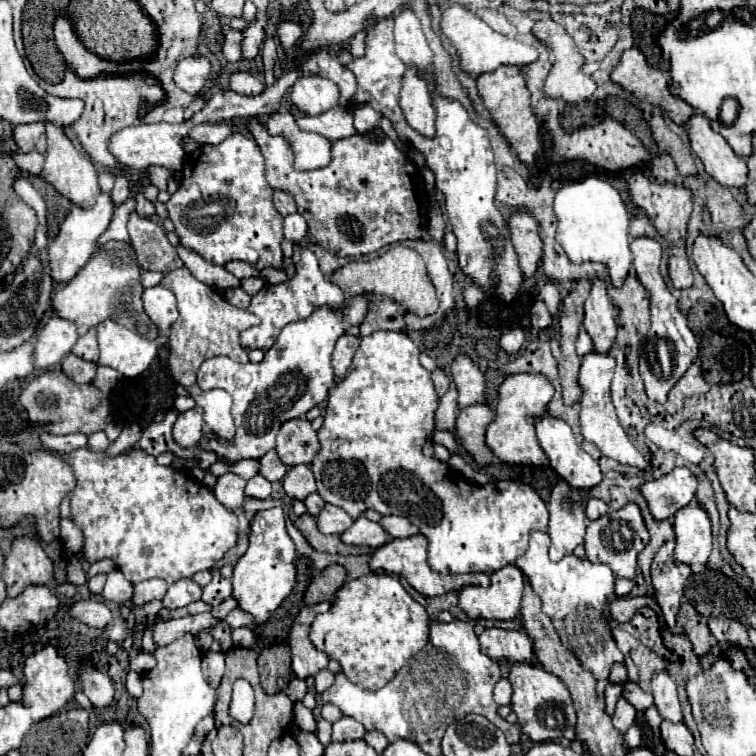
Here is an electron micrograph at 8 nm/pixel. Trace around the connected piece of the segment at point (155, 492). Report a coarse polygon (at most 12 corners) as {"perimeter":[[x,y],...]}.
{"perimeter":[[79,448],[91,564],[175,584],[237,544],[237,516],[143,450]]}

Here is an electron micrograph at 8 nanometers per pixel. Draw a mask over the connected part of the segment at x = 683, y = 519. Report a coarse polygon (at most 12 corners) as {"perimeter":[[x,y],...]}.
{"perimeter":[[693,502],[675,514],[675,562],[705,564],[711,522]]}

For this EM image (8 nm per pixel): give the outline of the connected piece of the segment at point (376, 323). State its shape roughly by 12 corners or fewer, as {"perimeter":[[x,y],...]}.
{"perimeter":[[389,298],[371,302],[361,336],[405,332],[405,308]]}

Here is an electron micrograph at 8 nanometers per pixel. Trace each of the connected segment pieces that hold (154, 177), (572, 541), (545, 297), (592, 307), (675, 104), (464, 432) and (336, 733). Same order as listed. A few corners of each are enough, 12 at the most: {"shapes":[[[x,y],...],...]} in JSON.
{"shapes":[[[149,166],[147,174],[153,186],[167,188],[171,172],[161,166]],[[561,480],[551,492],[549,558],[559,562],[585,538],[579,490]],[[547,284],[539,290],[539,298],[547,304],[555,316],[559,310],[559,290],[555,284]],[[593,280],[583,326],[597,354],[607,354],[617,334],[617,306],[603,280]],[[629,48],[611,82],[643,102],[661,106],[675,124],[693,114],[669,92],[669,72],[651,68]],[[487,404],[459,412],[455,424],[461,446],[481,468],[493,462],[485,428],[493,420]],[[349,716],[333,722],[333,740],[363,738],[365,728]]]}

